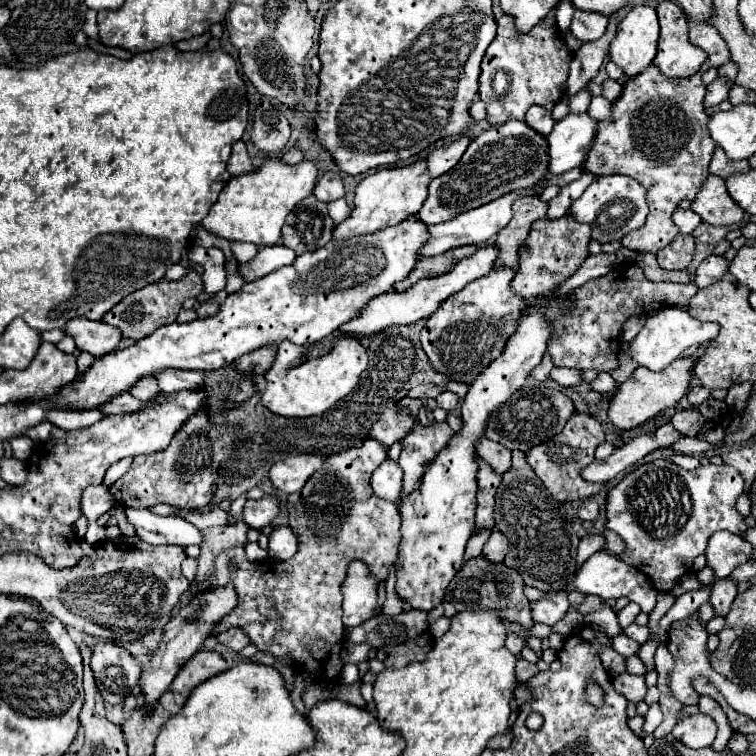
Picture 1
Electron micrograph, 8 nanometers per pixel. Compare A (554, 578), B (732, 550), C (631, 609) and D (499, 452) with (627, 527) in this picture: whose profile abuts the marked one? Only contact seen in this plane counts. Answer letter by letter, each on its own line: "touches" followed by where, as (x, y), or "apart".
A: apart
B: touches (720, 530)
C: apart
D: apart

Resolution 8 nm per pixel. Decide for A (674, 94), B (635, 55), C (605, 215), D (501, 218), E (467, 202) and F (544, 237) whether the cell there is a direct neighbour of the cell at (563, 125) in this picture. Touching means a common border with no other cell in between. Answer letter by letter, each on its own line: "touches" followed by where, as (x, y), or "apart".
A: touches (591, 145)
B: apart
C: apart
D: apart
E: touches (548, 154)
F: apart

